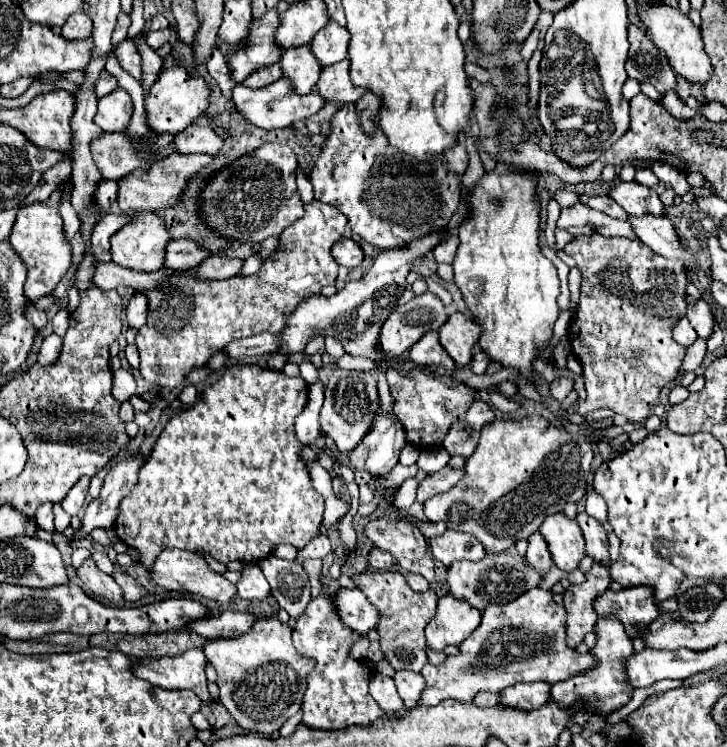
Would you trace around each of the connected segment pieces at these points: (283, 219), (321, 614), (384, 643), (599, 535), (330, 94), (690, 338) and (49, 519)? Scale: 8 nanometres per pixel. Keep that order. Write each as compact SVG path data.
M265 144L259 148L251 158L239 158L233 166L223 168L203 190L199 210L203 220L209 228L221 232L223 236L235 238L235 240L251 240L251 242L263 242L267 236L279 236L287 226L291 226L295 220L303 216L303 202L297 194L297 168L299 162L295 158L295 152L287 144Z
M329 590L307 604L305 612L297 618L292 640L299 654L317 660L307 676L307 690L301 706L305 726L317 730L343 730L355 724L367 726L381 716L393 716L383 714L367 690L367 680L373 674L373 668L365 660L355 660L349 654L351 646L359 640L359 634L343 626L343 620L339 620L339 612L335 612L335 592Z
M363 572L357 574L353 580L363 586L363 592L367 592L367 600L371 600L371 604L377 606L381 612L377 632L381 636L381 650L385 658L395 670L421 672L421 668L427 664L423 628L435 614L437 594L433 590L421 594L413 592L399 572Z
M585 512L577 514L577 522L585 534L587 556L591 556L595 562L611 562L609 552L607 552L607 532L603 530L601 522L597 522Z
M341 60L333 66L323 66L321 78L317 82L317 92L327 100L327 102L357 102L363 94L365 88L353 86L349 80L349 60Z
M681 318L681 320L677 322L677 326L673 328L673 338L675 338L675 342L679 342L681 346L691 346L691 344L697 340L695 330L691 328L691 324L689 324L687 318Z
M43 504L37 508L35 512L37 524L45 530L45 532L53 532L53 504Z

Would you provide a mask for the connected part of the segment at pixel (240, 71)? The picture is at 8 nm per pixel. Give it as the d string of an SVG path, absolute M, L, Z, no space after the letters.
M269 10L261 20L253 20L251 32L249 32L249 44L239 46L235 54L229 54L229 68L231 78L239 84L243 82L251 72L255 72L261 66L279 62L281 48L275 44L275 28L279 26L279 12Z

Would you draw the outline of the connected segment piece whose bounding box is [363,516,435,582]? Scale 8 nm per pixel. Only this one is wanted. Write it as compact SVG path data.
M381 516L367 522L363 532L375 548L389 552L405 572L419 574L429 582L435 578L435 560L429 552L425 536L415 524L397 516Z

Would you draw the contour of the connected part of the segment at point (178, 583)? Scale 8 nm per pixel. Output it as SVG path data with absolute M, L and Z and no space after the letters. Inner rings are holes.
M167 550L163 552L153 568L151 568L151 582L165 588L165 590L183 590L183 592L191 592L191 594L199 594L203 598L211 598L219 604L227 604L235 594L237 594L237 588L235 584L231 584L229 580L225 580L221 574L213 572L207 562L195 554L195 552L179 552L179 550Z

